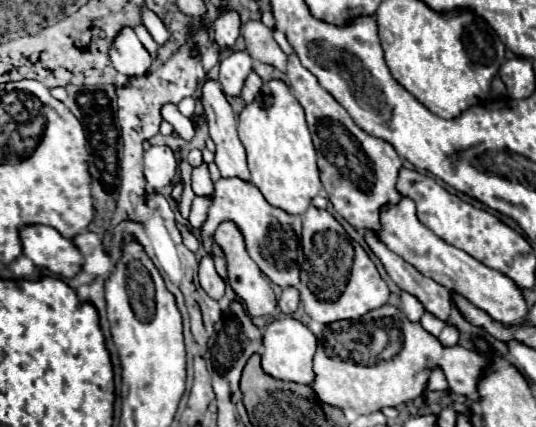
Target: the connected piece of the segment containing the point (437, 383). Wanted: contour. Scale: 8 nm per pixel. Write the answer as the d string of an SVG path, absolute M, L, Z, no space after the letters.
M432 370L432 376L428 380L428 390L434 392L434 390L446 390L446 388L448 388L448 382L442 370Z

